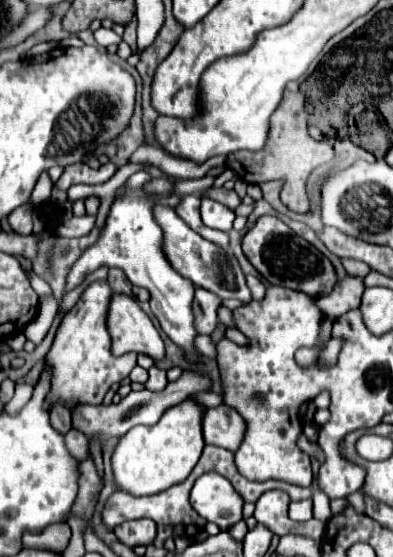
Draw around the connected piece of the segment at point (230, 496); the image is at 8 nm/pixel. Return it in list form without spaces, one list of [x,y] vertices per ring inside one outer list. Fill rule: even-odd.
[[[204,473],[194,483],[190,503],[198,515],[220,525],[222,531],[242,519],[242,497],[218,473]]]

